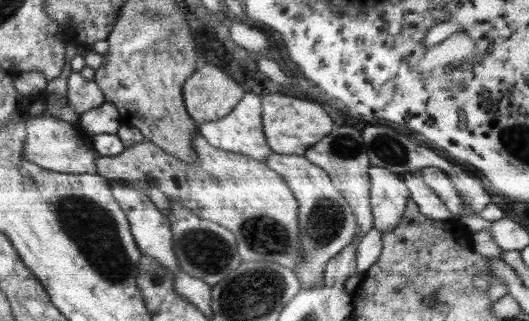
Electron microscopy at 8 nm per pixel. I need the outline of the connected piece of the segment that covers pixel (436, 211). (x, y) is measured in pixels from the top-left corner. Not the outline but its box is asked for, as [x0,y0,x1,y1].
[402,174,453,221]

